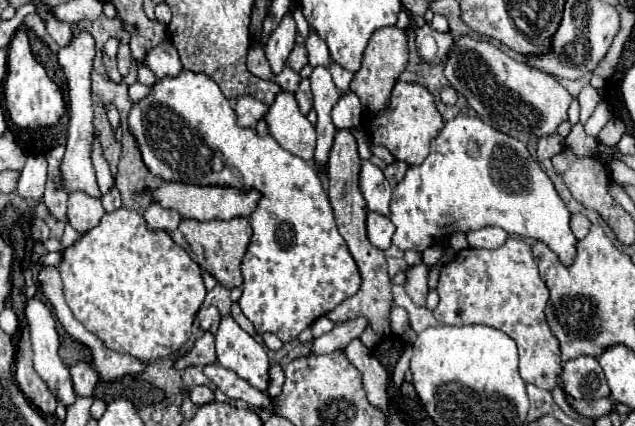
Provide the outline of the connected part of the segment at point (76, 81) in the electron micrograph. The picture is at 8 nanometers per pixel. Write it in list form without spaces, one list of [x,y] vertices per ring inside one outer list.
[[[80,30],[74,34],[72,42],[58,52],[58,62],[68,78],[68,96],[70,96],[70,124],[68,124],[68,138],[66,138],[66,154],[60,164],[60,180],[62,190],[74,192],[82,190],[92,196],[100,196],[96,174],[92,168],[90,152],[92,152],[92,136],[94,136],[94,110],[92,110],[92,92],[90,92],[90,74],[92,74],[92,62],[94,62],[94,38],[90,32]]]

